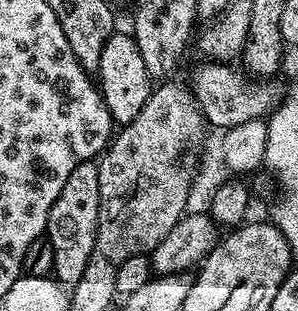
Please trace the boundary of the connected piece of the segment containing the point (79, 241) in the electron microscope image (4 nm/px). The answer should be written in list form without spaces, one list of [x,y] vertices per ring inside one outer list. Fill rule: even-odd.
[[[88,162],[69,174],[65,186],[61,186],[61,194],[57,194],[57,202],[53,202],[53,210],[49,210],[45,235],[53,246],[51,271],[60,284],[74,286],[81,274],[85,274],[85,266],[89,266],[89,254],[93,254],[93,242],[97,238],[98,221],[99,166]]]

